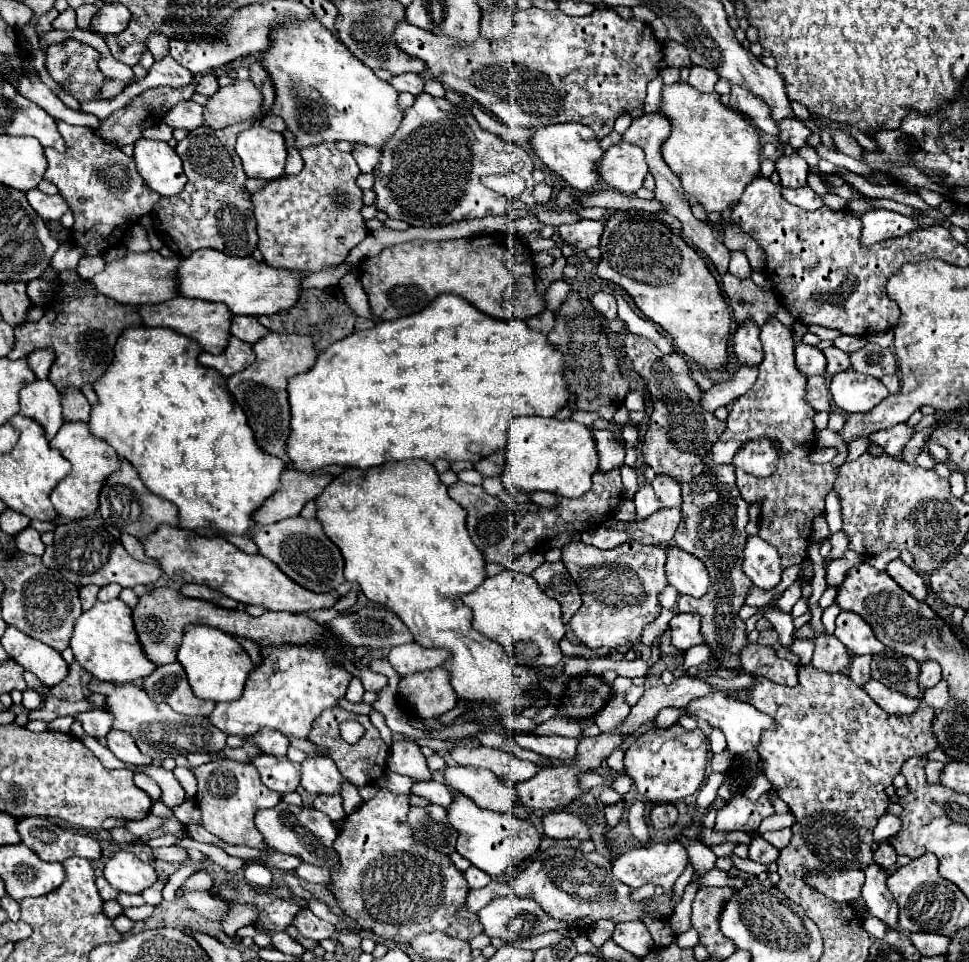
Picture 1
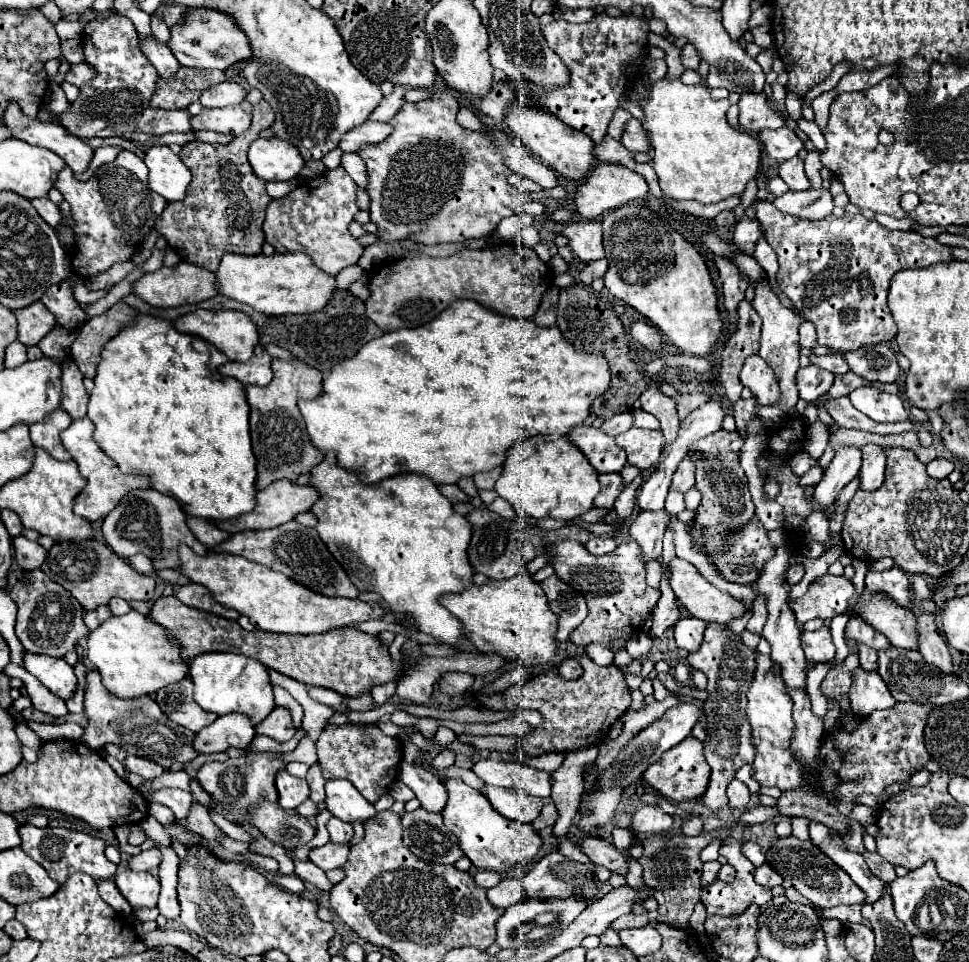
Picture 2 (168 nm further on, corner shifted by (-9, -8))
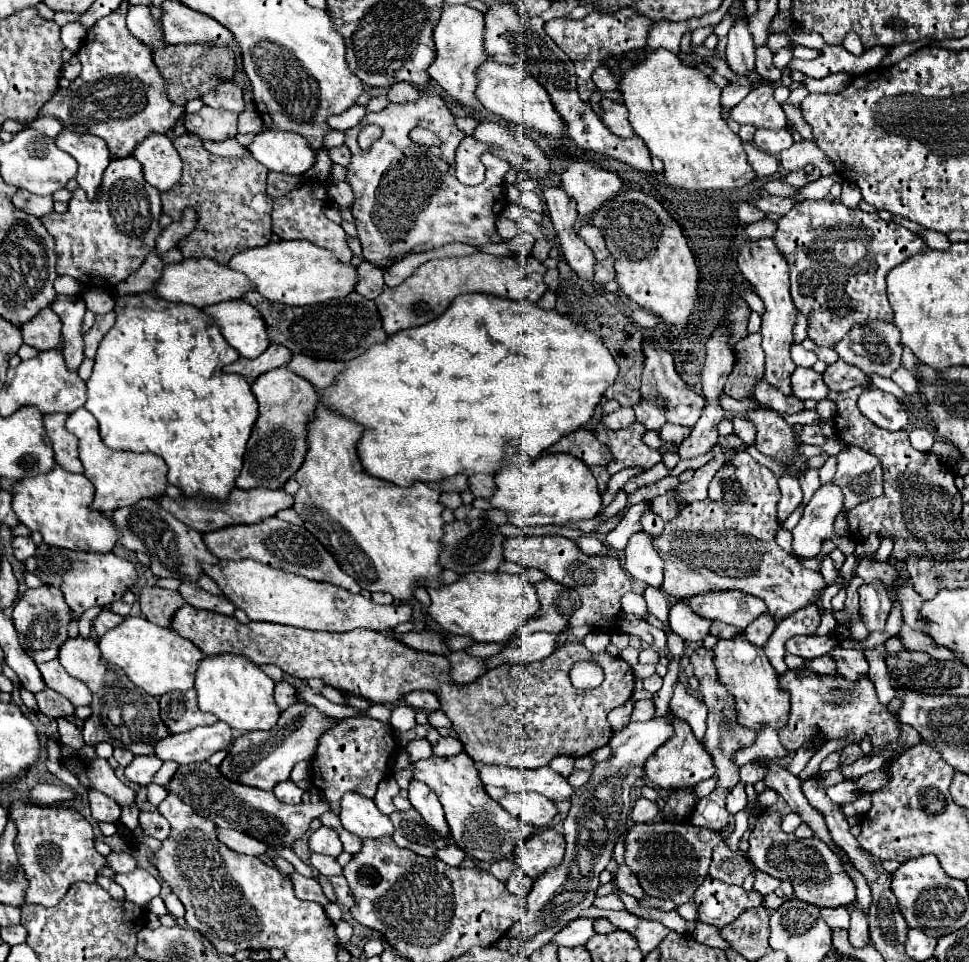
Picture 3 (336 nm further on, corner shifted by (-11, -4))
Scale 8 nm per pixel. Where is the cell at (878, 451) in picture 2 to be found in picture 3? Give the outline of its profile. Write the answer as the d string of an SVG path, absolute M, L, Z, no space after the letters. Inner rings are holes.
M845 447L837 455L837 471L833 483L843 491L843 509L879 497L883 493L883 469L873 455L857 447Z

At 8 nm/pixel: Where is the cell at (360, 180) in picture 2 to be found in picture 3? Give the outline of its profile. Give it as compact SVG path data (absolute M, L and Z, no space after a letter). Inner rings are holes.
M339 145L339 147L331 147L331 149L329 149L329 157L331 157L333 163L339 163L339 165L347 167L347 163L349 163L349 159L351 159L351 153L347 151L345 145Z

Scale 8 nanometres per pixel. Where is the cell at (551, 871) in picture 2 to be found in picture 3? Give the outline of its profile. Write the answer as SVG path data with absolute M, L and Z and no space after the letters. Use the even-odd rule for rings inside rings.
M545 829L519 843L519 847L515 849L515 861L531 879L537 879L545 869L559 865L563 853L563 835L555 829Z

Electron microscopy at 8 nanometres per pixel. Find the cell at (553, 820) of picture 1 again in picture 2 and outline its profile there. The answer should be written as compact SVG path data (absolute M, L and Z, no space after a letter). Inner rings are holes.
M583 835L581 837L581 851L597 865L607 867L609 871L617 873L627 873L627 863L625 857L615 849L615 845L607 843L603 837L595 835Z

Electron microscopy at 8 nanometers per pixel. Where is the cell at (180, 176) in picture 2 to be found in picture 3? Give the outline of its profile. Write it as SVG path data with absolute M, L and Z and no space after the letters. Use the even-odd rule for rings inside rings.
M147 135L147 139L135 145L133 157L141 163L145 181L155 189L167 191L167 187L173 187L179 181L181 159L167 135Z

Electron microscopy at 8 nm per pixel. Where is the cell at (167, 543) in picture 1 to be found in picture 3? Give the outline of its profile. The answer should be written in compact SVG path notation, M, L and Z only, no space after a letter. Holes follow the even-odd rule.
M219 561L217 565L203 565L203 571L219 585L219 589L243 609L251 621L269 621L279 625L291 625L311 631L353 631L373 629L391 631L399 623L411 621L411 605L377 605L363 595L347 593L345 589L311 581L257 561Z

